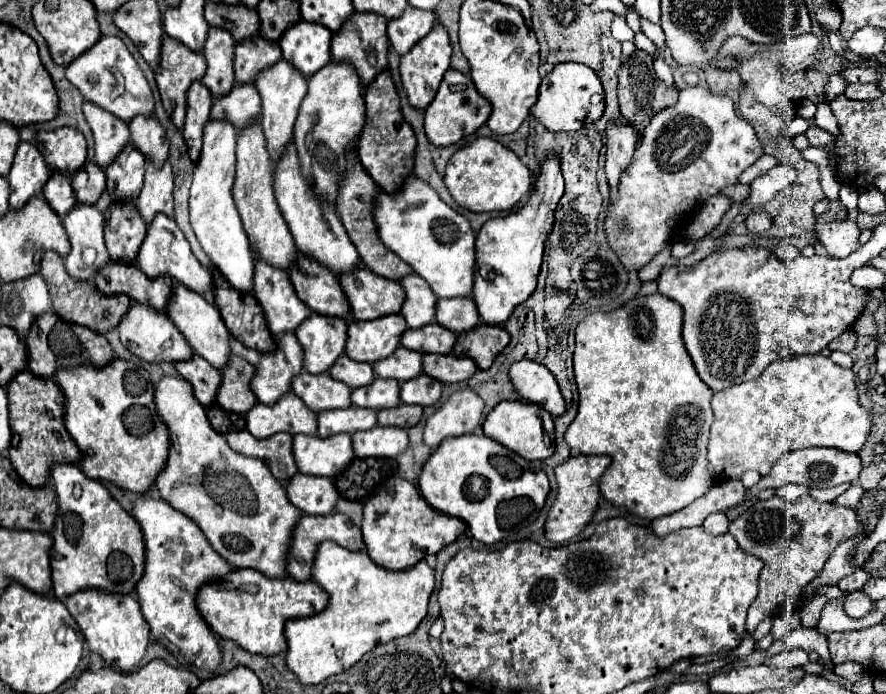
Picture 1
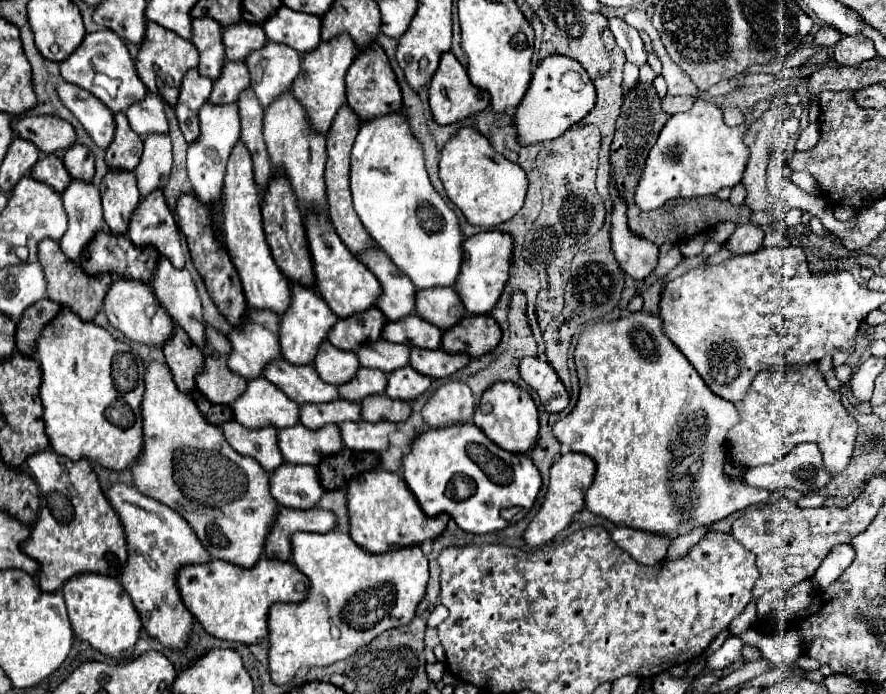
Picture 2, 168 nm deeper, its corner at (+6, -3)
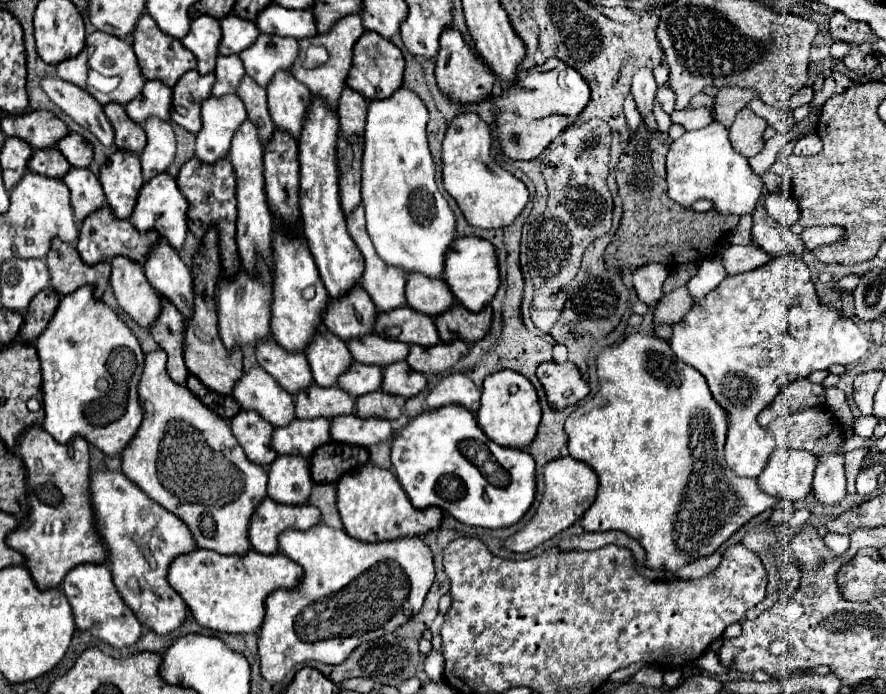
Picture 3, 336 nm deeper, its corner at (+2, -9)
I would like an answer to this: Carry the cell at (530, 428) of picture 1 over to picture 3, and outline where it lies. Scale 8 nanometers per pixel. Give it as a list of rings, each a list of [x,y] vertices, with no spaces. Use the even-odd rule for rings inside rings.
[[[500,370],[500,372],[490,374],[484,380],[482,402],[480,402],[480,410],[478,410],[478,424],[484,430],[484,434],[490,440],[494,440],[496,444],[524,450],[536,438],[540,416],[542,416],[542,410],[540,410],[536,390],[518,372]]]

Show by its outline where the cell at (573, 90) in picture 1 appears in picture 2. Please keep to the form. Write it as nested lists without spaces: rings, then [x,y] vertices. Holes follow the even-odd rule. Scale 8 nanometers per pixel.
[[[548,56],[534,70],[530,86],[516,108],[514,126],[518,130],[518,142],[522,146],[530,146],[544,140],[554,140],[564,134],[570,126],[580,122],[596,102],[594,84],[588,78],[588,72],[568,56]]]

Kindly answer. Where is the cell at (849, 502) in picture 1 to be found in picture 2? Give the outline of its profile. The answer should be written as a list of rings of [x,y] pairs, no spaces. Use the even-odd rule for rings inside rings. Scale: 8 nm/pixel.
[[[808,494],[808,496],[802,496],[796,504],[800,506],[800,508],[818,508],[818,506],[824,506],[824,496],[818,496],[818,494]]]

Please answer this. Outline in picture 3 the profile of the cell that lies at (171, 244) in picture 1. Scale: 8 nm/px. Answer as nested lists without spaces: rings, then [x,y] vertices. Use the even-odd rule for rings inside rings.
[[[160,174],[160,176],[154,176],[150,182],[146,182],[140,190],[140,196],[138,196],[138,204],[130,216],[130,222],[140,228],[140,232],[148,232],[148,230],[156,230],[160,232],[160,236],[164,240],[168,240],[168,244],[180,252],[182,246],[184,246],[184,240],[186,240],[186,210],[188,210],[188,204],[182,196],[182,192],[178,190],[176,186],[176,180],[170,178],[168,174]]]

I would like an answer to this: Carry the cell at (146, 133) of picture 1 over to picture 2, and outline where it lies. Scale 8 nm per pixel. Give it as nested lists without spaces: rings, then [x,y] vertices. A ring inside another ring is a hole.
[[[146,94],[144,102],[136,102],[126,110],[128,122],[136,134],[142,138],[150,132],[168,132],[168,120],[166,120],[166,102],[158,94]]]

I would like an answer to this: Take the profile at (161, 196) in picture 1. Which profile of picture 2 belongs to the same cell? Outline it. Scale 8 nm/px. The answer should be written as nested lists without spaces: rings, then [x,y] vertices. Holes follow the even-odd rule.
[[[148,134],[144,138],[144,152],[140,158],[140,164],[136,166],[136,178],[142,198],[156,190],[166,186],[168,176],[172,170],[172,142],[168,134]]]

